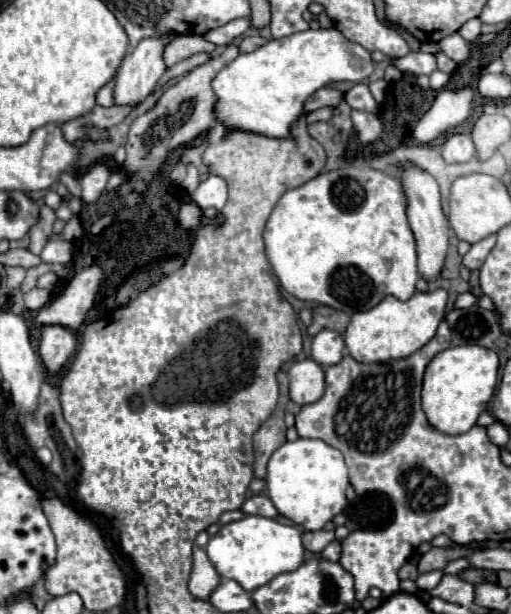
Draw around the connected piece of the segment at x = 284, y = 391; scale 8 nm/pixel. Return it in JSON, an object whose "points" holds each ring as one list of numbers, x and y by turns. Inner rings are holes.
{"points":[[278,373,278,385,280,385,280,399,274,409,274,413,260,425,260,429,254,435,254,475,258,479,266,477,266,463,274,449,286,441,286,425,284,425,284,407,290,401,288,399,288,377,286,373]]}

